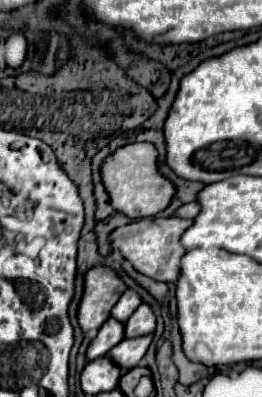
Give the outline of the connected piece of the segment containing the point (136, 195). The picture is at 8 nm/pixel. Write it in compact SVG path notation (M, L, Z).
M131 143L117 149L101 167L105 189L109 191L113 207L131 219L153 217L169 207L175 197L175 185L157 169L157 149L153 143Z

